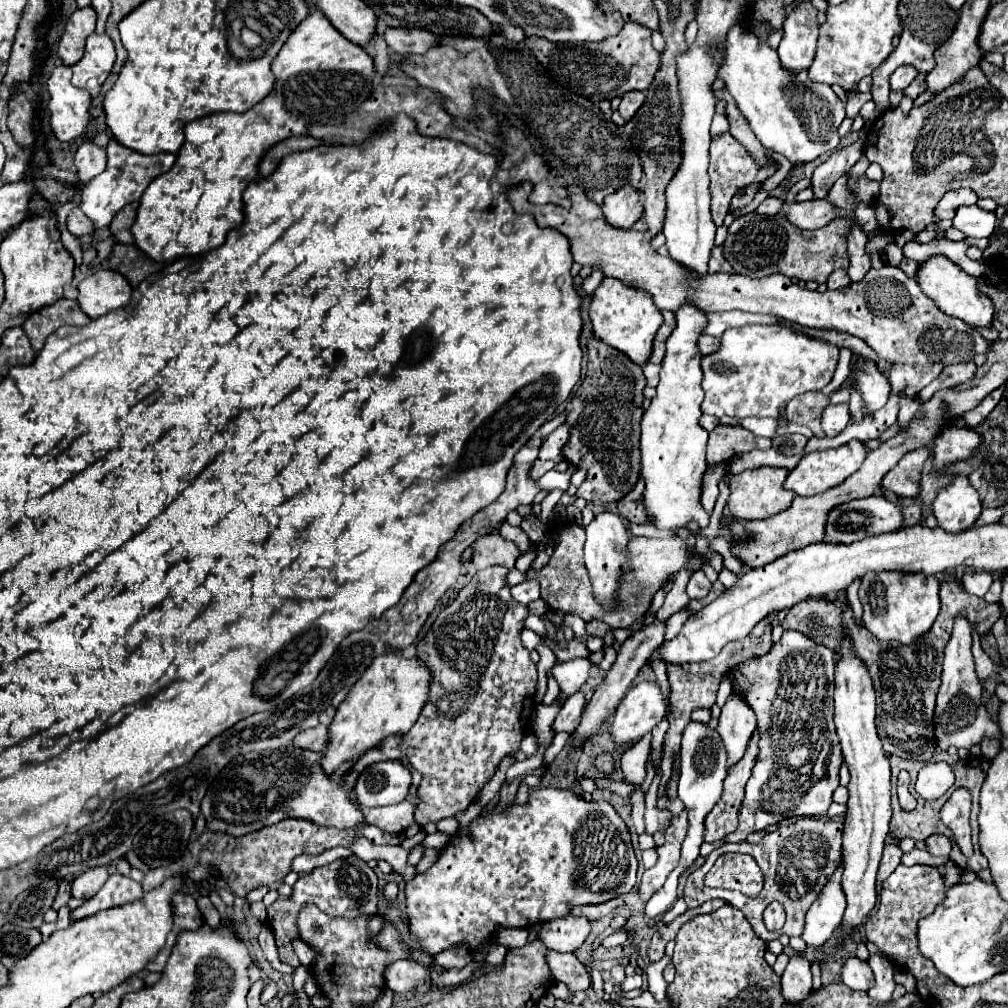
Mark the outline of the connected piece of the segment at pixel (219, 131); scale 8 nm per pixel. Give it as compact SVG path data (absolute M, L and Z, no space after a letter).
M314 10L296 26L294 34L288 36L286 44L272 62L272 72L276 76L274 92L270 92L248 112L216 112L198 118L184 128L186 142L180 148L174 166L148 184L140 200L138 216L132 224L134 244L150 260L170 264L180 258L194 258L222 246L226 242L226 234L242 222L242 192L256 178L256 166L262 154L284 138L306 134L308 124L338 122L346 114L354 112L358 104L370 96L376 70L374 60L364 48L346 40L320 10Z

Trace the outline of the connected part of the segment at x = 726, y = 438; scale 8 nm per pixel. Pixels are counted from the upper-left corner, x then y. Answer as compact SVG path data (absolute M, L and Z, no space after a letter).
M718 424L708 438L708 448L706 448L706 464L714 466L718 462L728 462L734 456L748 452L748 450L766 450L768 444L766 440L760 440L752 432L734 426L734 424Z

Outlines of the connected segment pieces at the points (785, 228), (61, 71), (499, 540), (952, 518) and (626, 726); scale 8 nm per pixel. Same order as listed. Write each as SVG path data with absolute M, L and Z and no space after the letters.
M756 212L736 218L728 228L728 238L724 244L724 258L730 262L734 272L744 276L770 276L784 274L788 278L812 280L818 284L826 283L828 277L838 268L848 268L846 236L850 232L848 220L832 220L828 226L804 232L790 224L780 212L776 216L760 216Z
M70 66L54 68L52 76L48 78L50 128L60 142L78 138L90 122L90 94L82 88L72 86L70 78Z
M498 532L480 536L474 542L474 556L472 556L472 564L476 566L476 570L484 570L488 566L506 566L506 568L514 568L516 558L520 556L520 550L516 548L516 544L504 540Z
M956 476L948 486L940 488L932 512L938 520L938 526L946 532L962 532L974 526L976 518L982 512L980 496L970 486L966 476Z
M640 682L630 688L624 700L618 704L612 722L610 736L618 746L640 740L650 734L652 728L668 714L664 694L656 686L656 682Z

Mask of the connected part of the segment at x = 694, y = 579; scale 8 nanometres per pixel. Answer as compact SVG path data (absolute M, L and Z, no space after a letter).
M700 570L700 572L694 572L690 576L690 582L686 586L686 594L690 600L702 600L712 588L712 582L706 578L706 574Z

